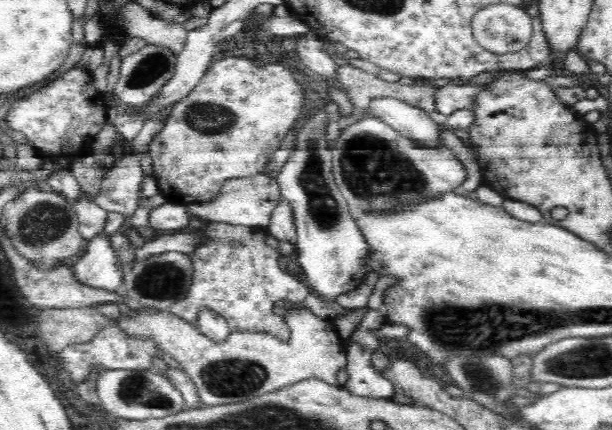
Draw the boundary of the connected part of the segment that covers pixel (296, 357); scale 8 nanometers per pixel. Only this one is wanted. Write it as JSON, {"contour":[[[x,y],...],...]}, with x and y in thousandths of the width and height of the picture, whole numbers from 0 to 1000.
{"contour":[[[469,716],[466,751],[474,767],[472,795],[462,795],[462,791],[436,772],[410,770],[377,770],[364,795],[351,795],[350,788],[333,779],[324,760],[312,756],[310,749],[270,723],[222,726],[221,735],[198,733],[191,740],[190,753],[214,781],[253,795],[253,807],[260,812],[260,819],[273,821],[279,833],[289,837],[297,860],[312,879],[327,935],[333,944],[404,935],[404,928],[423,926],[428,916],[449,909],[492,881],[521,879],[549,900],[557,898],[551,888],[551,865],[567,853],[567,835],[564,807],[552,770],[547,767],[544,742],[515,735],[502,716],[492,721],[475,716],[474,723]]]}

